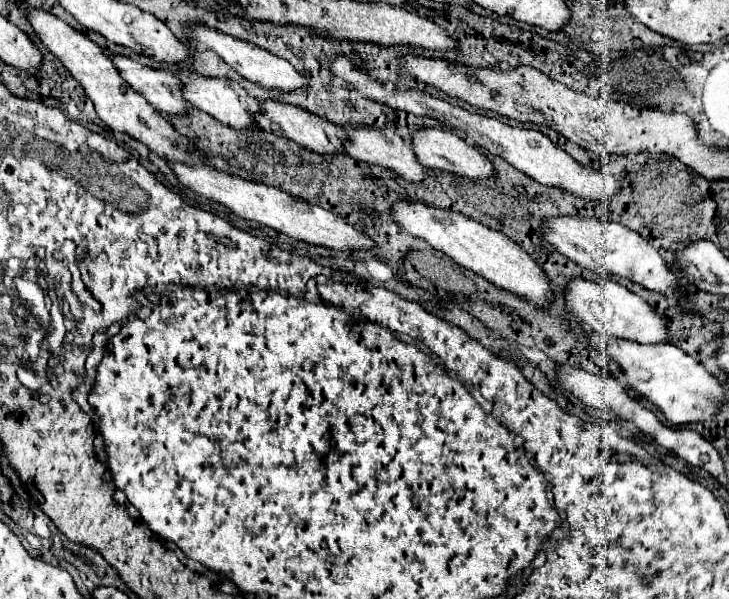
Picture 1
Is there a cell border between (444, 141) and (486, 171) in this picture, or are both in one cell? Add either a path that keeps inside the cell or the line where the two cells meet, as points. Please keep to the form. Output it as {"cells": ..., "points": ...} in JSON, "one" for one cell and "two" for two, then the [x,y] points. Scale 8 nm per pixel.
{"cells":"one","points":[[462,160]]}

